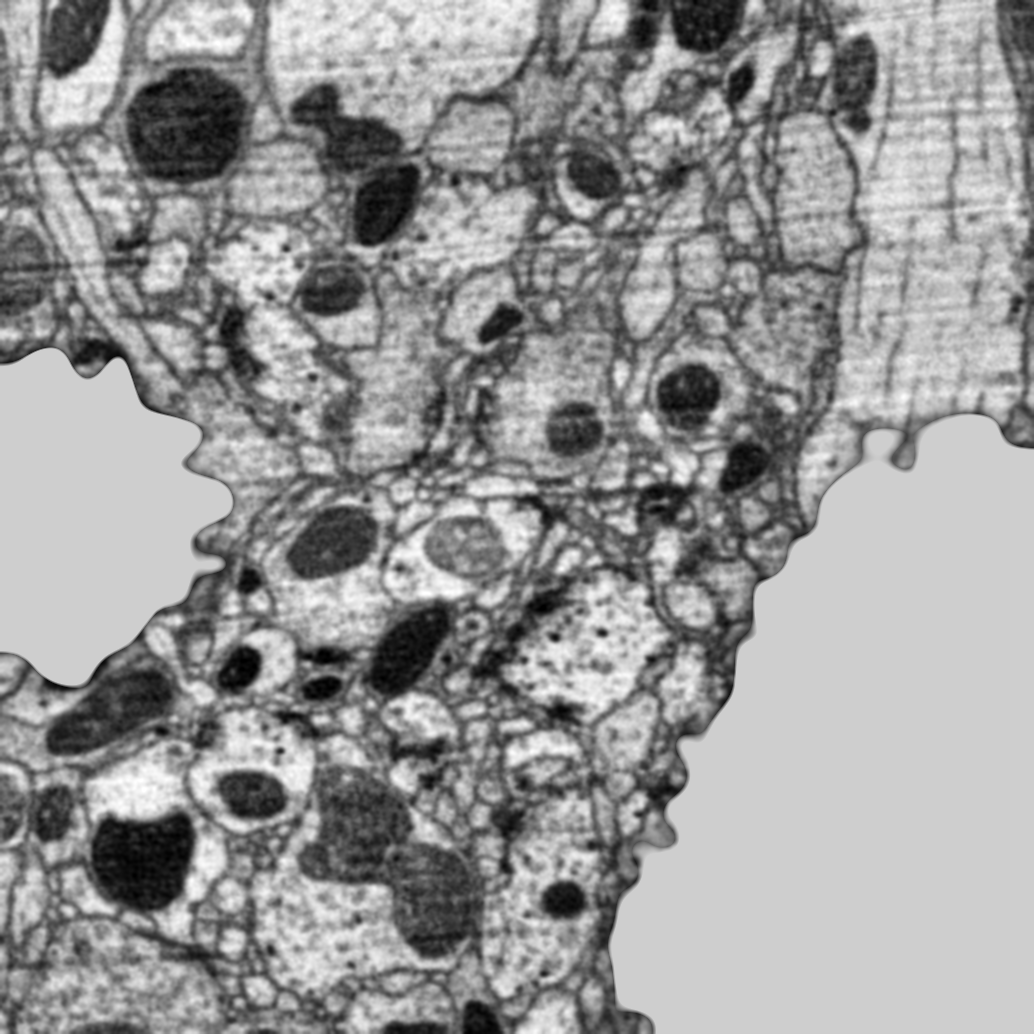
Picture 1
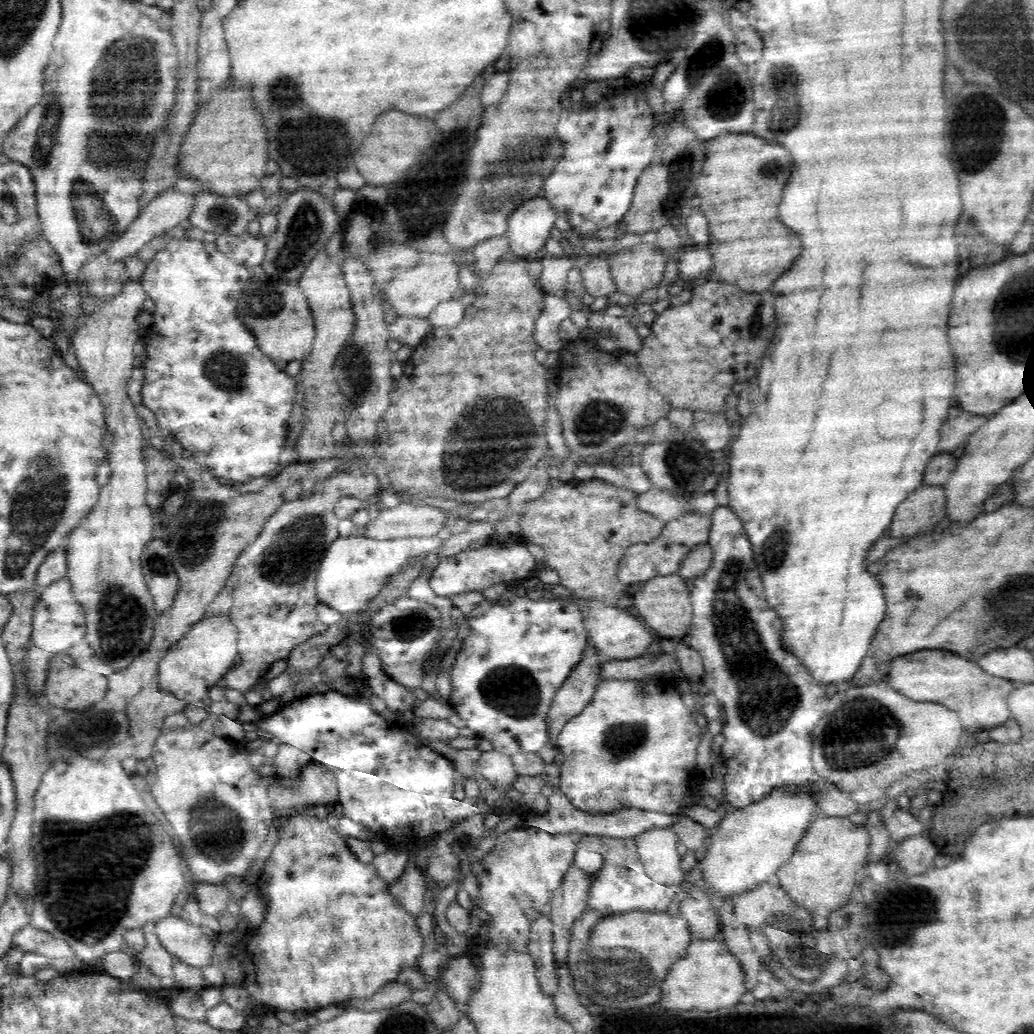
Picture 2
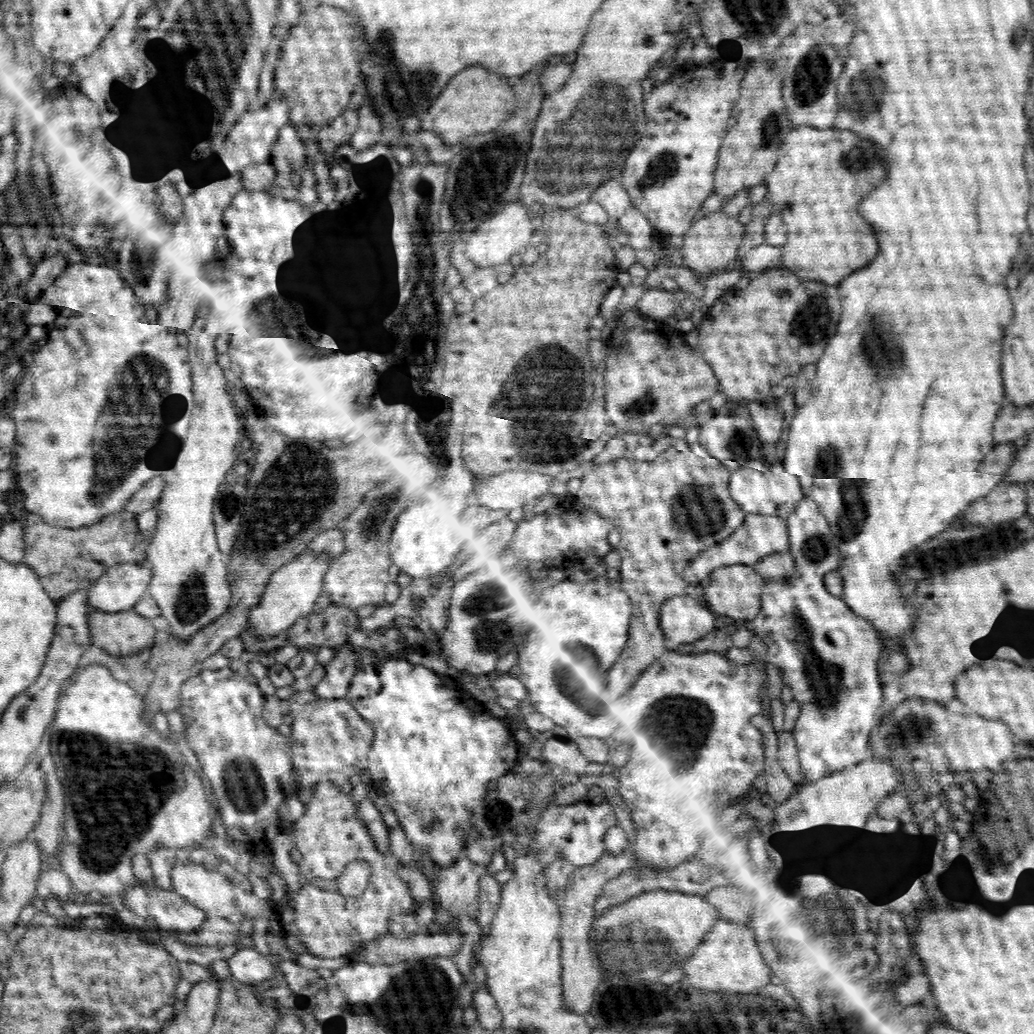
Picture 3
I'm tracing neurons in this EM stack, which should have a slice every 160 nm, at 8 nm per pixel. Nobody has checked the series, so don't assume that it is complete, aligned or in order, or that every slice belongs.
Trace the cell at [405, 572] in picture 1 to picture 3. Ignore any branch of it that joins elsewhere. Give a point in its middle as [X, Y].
[426, 539]

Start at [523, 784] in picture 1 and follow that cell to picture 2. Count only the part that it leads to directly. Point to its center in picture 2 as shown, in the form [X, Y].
[497, 769]

